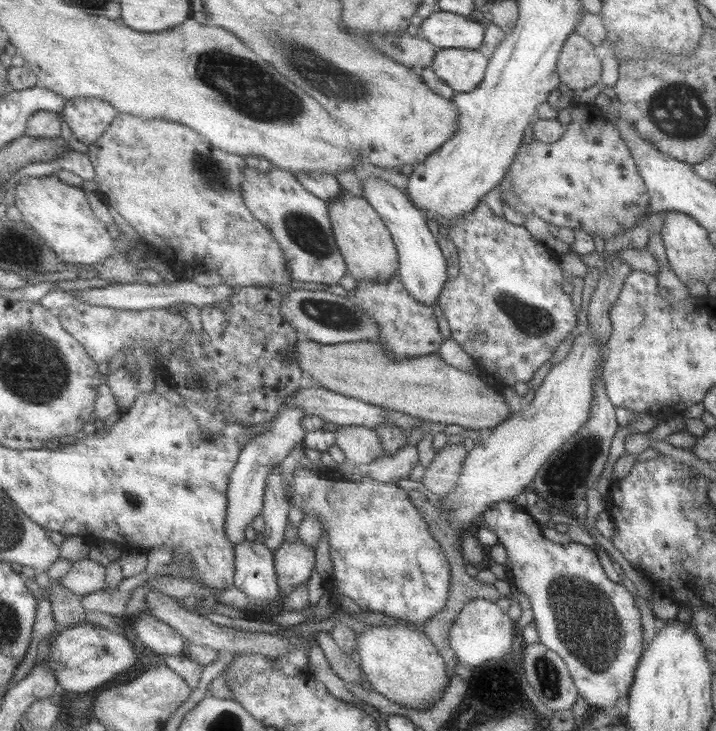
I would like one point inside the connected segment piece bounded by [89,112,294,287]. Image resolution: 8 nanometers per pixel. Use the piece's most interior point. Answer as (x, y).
(185, 197)

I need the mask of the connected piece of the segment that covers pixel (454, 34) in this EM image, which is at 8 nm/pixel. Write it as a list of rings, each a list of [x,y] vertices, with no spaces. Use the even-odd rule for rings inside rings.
[[[435,10],[422,22],[420,34],[440,49],[482,50],[484,29],[470,17]]]

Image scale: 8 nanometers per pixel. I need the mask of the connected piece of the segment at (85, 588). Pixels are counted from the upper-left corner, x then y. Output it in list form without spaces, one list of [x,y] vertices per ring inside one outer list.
[[[88,558],[77,561],[70,574],[62,580],[68,589],[84,596],[106,590],[108,586],[108,570],[104,564]]]

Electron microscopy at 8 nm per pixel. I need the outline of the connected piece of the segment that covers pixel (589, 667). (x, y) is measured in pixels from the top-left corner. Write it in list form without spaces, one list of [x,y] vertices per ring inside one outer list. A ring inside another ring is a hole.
[[[514,501],[495,503],[484,513],[486,526],[492,529],[499,543],[508,553],[507,580],[514,583],[530,600],[533,622],[539,632],[540,643],[557,652],[567,664],[580,696],[597,708],[613,707],[620,696],[627,696],[638,661],[641,659],[642,623],[640,611],[634,597],[620,582],[614,582],[606,575],[594,548],[578,542],[556,544],[542,534],[542,526]]]

